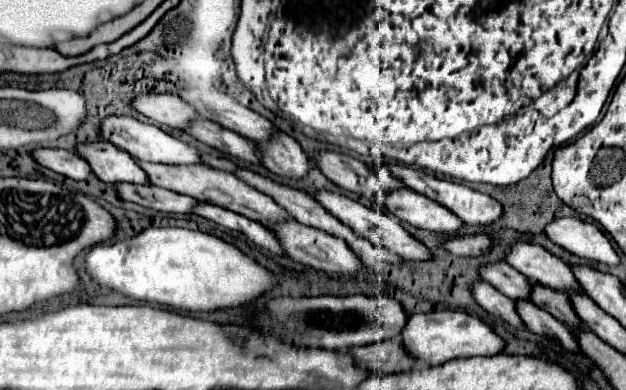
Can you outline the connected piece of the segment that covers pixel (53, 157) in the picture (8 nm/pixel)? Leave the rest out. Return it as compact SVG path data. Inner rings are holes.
M35 149L33 151L35 159L39 165L61 173L73 181L85 181L87 177L93 175L93 169L89 167L89 163L77 155L75 151L67 151L67 149Z

